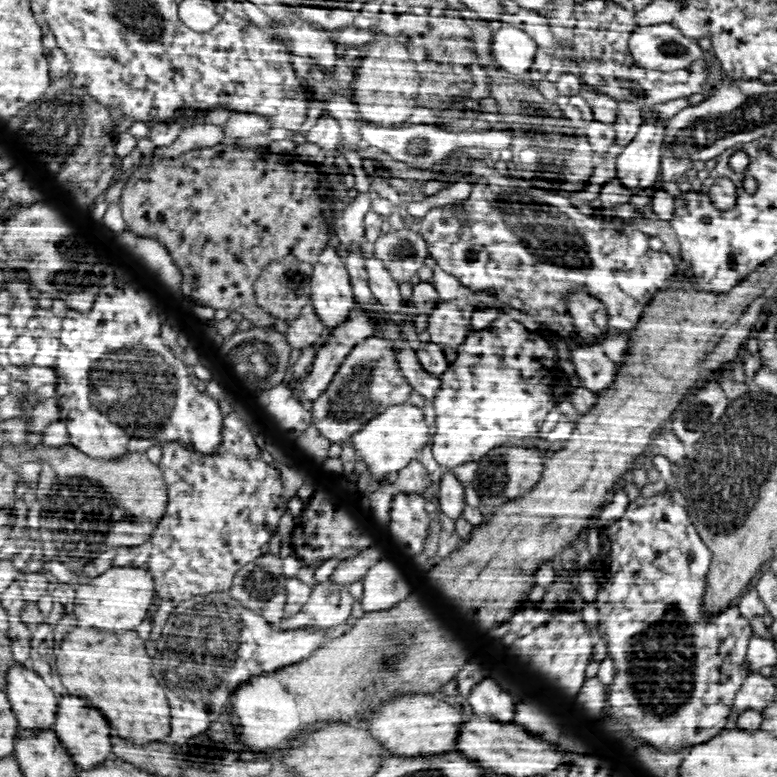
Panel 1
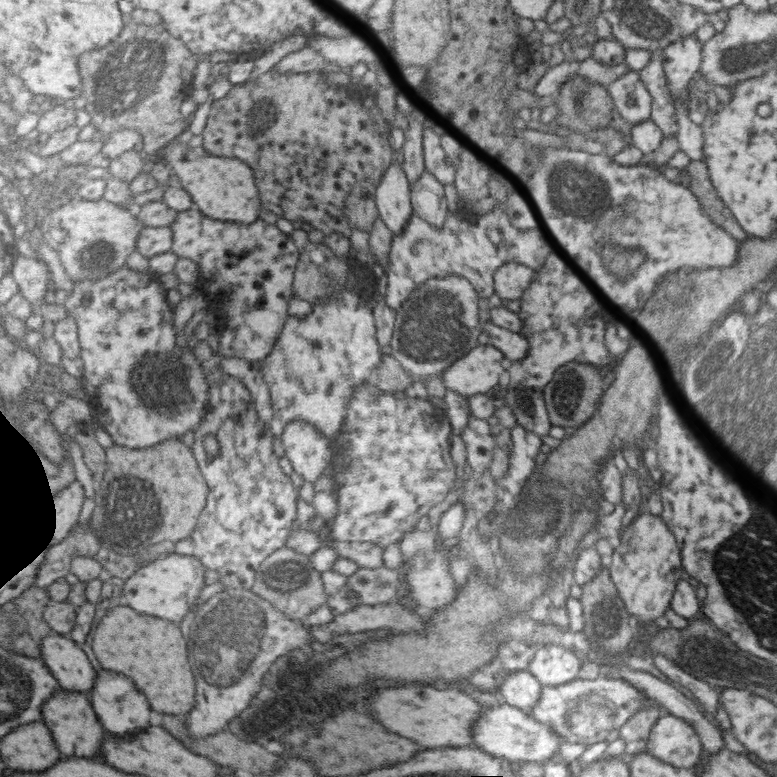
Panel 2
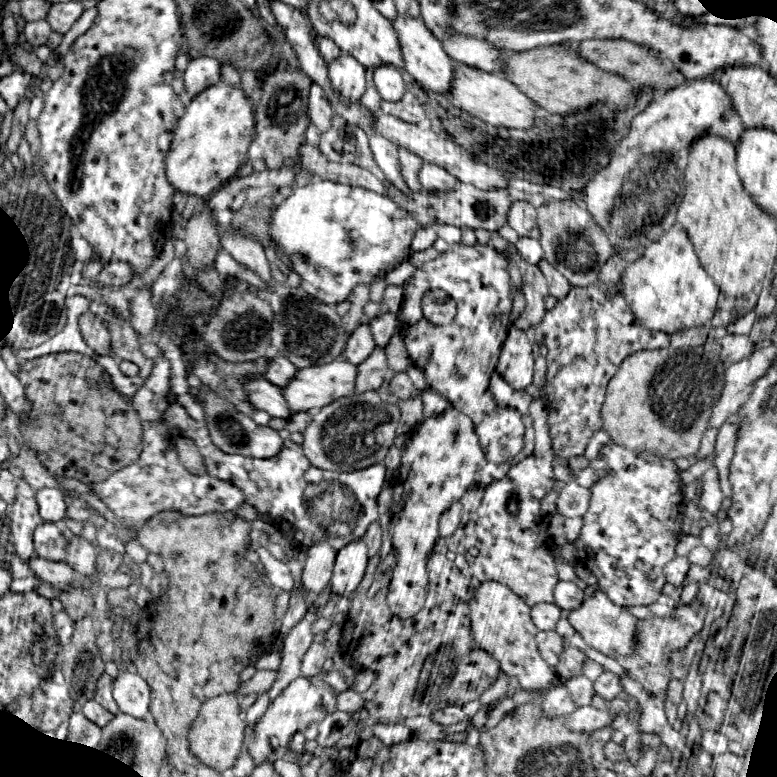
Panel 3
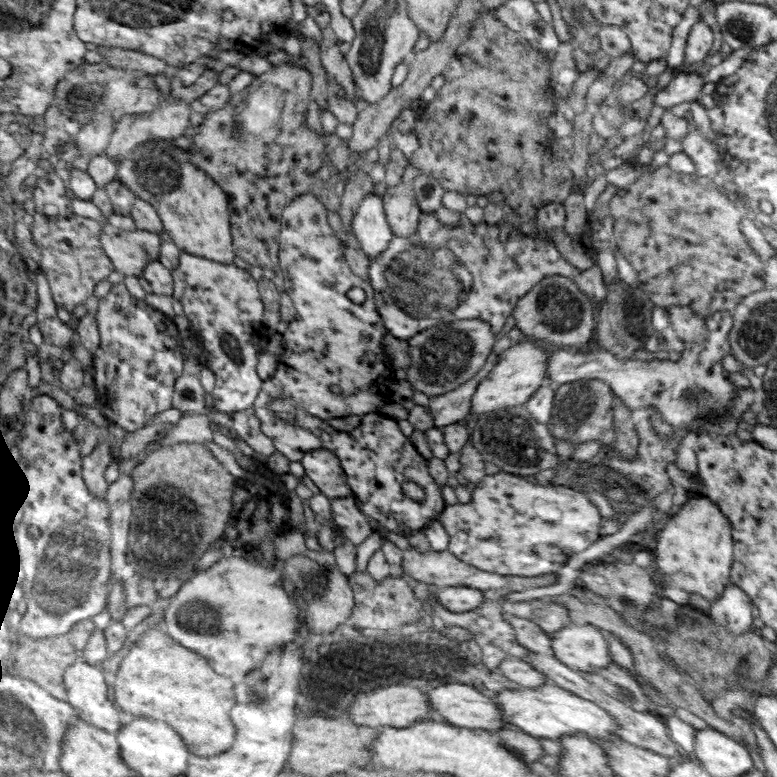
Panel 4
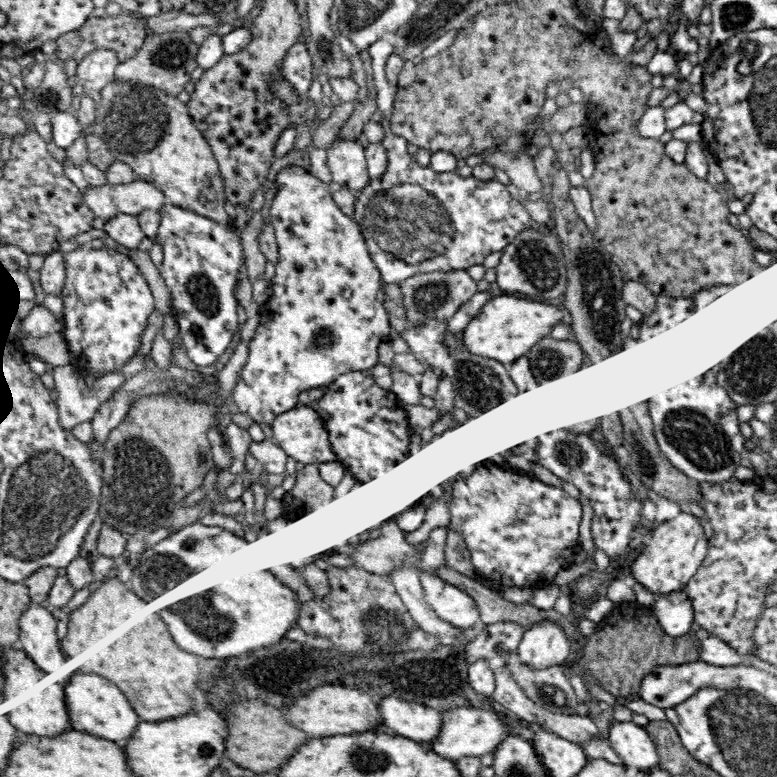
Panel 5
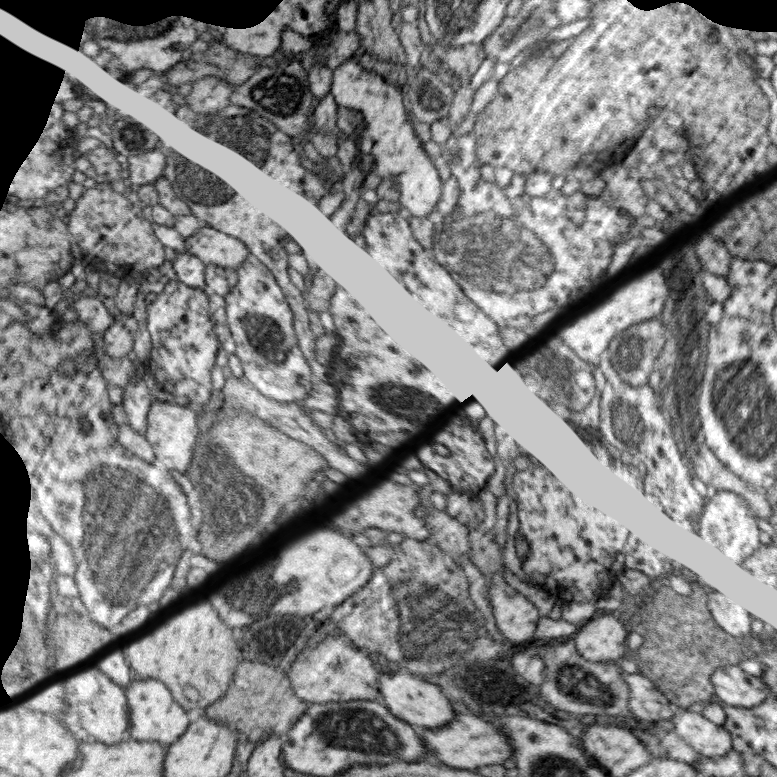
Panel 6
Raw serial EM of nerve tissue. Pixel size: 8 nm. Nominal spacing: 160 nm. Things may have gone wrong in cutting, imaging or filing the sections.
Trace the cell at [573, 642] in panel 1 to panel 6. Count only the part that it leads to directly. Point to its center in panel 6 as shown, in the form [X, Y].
[728, 533]

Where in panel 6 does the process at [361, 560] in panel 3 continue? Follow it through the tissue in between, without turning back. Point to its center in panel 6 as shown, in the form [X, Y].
[386, 134]

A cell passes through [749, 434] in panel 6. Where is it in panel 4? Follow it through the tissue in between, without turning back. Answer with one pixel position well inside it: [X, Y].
[694, 391]

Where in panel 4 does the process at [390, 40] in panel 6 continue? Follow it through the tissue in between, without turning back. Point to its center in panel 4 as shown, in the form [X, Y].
[240, 148]

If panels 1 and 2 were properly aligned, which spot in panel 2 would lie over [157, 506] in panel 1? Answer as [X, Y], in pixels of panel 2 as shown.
[191, 511]

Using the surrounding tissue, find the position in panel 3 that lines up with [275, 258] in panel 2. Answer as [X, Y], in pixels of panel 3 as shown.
[477, 525]

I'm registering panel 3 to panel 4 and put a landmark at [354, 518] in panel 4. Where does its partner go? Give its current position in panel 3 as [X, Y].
[516, 298]

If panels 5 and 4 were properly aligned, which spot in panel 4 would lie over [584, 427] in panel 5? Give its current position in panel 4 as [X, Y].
[589, 420]

